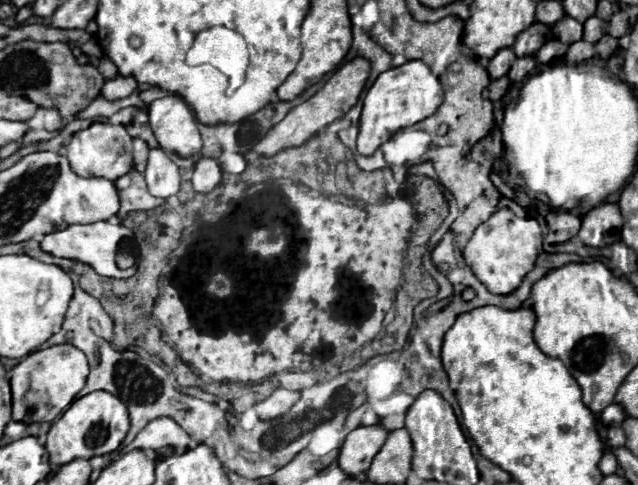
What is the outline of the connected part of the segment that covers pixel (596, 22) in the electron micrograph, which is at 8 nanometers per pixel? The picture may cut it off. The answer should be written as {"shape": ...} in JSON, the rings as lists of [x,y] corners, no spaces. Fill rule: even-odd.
{"shape":[[[598,16],[588,18],[584,22],[584,40],[586,42],[592,42],[592,44],[598,42],[606,34],[606,28],[608,28],[608,24],[604,20],[600,20]]]}

